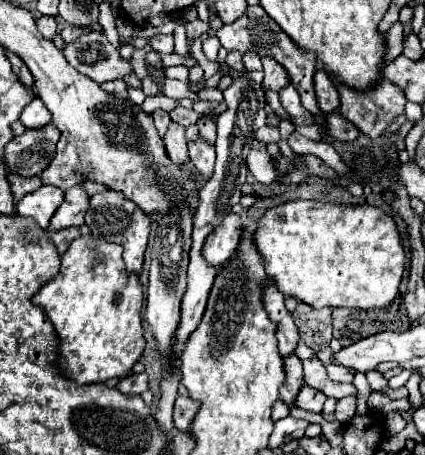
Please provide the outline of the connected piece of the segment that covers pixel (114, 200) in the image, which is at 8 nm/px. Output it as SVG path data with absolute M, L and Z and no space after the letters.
M115 190L99 192L99 194L89 198L89 210L85 214L85 224L91 228L93 236L105 238L109 242L117 242L125 248L123 260L127 264L127 272L135 272L135 274L141 272L143 254L145 254L145 248L147 248L149 232L151 232L151 228L149 228L151 218L145 216L145 212L137 204L133 204L121 192L115 192Z

